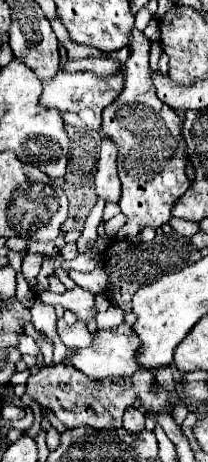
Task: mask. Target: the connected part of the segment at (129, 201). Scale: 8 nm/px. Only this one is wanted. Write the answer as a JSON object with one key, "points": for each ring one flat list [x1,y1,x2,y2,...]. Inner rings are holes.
{"points":[[134,30,130,42,132,56,126,62,124,94,116,98,108,110,104,110,102,132,118,144,118,174,122,182,122,194,118,200,120,210,128,222,118,230,116,238,134,238,142,228,160,228,172,218,172,206,190,188,184,174,184,144,180,138,180,116,174,108,164,104,156,96,152,86,152,70,148,66,150,40]]}

